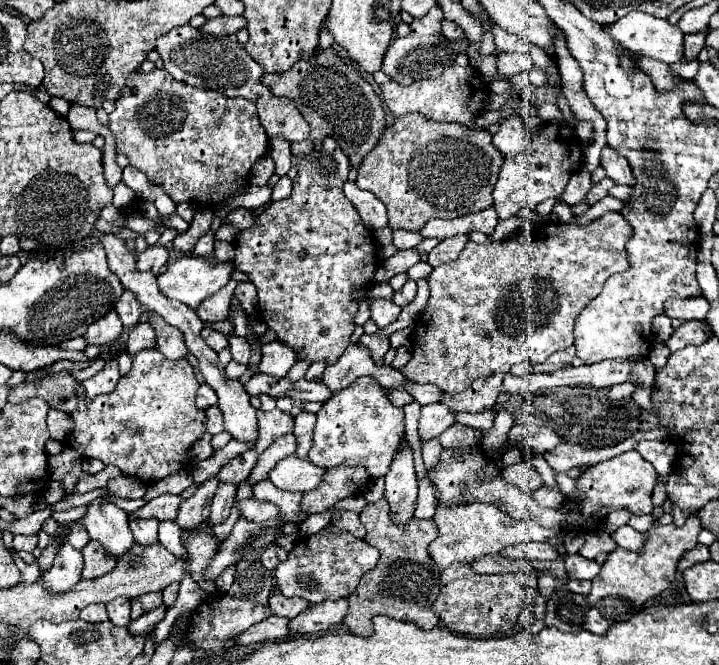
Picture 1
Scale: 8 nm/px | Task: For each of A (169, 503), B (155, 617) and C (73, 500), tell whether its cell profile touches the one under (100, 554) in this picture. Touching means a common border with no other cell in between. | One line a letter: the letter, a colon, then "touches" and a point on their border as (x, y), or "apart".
A: apart
B: apart
C: apart

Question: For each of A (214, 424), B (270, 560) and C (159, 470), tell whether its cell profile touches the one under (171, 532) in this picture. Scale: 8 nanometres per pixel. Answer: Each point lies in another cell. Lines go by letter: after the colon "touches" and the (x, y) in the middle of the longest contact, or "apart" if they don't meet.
A: apart
B: apart
C: apart

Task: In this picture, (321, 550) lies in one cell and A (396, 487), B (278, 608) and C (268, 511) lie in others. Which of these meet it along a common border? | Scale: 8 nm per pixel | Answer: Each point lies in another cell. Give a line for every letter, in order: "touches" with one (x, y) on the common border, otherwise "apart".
A: apart
B: touches (298, 597)
C: apart

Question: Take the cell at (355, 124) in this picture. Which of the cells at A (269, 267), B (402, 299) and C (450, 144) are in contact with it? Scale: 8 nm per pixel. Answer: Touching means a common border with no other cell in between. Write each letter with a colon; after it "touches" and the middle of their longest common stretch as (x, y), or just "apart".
A: touches (340, 147)
B: apart
C: touches (373, 147)

